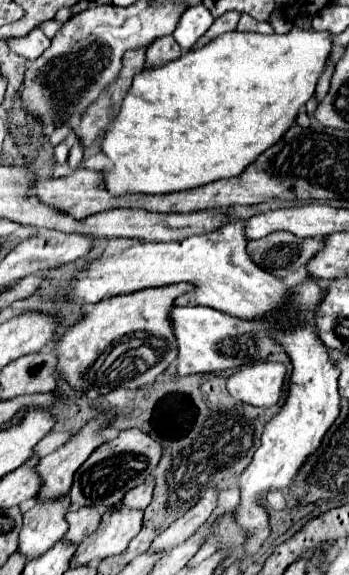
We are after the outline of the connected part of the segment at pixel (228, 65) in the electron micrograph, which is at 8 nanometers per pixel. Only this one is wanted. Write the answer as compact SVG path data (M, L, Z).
M292 25L292 29L282 35L232 31L168 65L140 71L122 101L120 113L104 135L102 149L114 163L114 167L106 171L104 177L106 189L112 195L156 195L186 191L216 179L240 175L244 167L248 167L260 153L272 147L272 143L276 143L284 131L294 125L298 113L314 95L316 81L324 73L324 67L330 59L330 37L332 35L328 31L302 29L296 25Z

